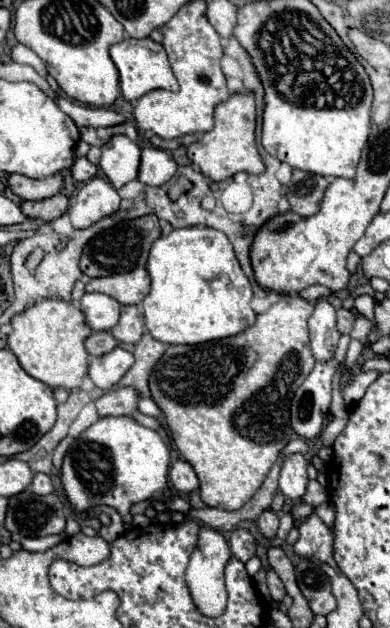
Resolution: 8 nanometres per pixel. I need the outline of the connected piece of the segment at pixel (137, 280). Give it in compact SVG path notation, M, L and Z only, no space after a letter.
M137 268L127 274L91 278L85 292L101 292L119 300L121 304L139 304L149 294L149 274L145 268Z

